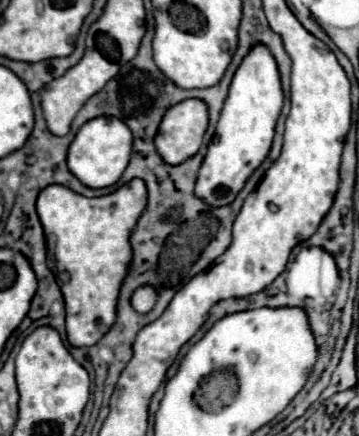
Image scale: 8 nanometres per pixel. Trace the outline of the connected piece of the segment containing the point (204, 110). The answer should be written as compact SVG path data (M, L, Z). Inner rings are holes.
M184 99L170 107L154 137L156 151L170 165L194 157L208 127L208 107L202 99Z

